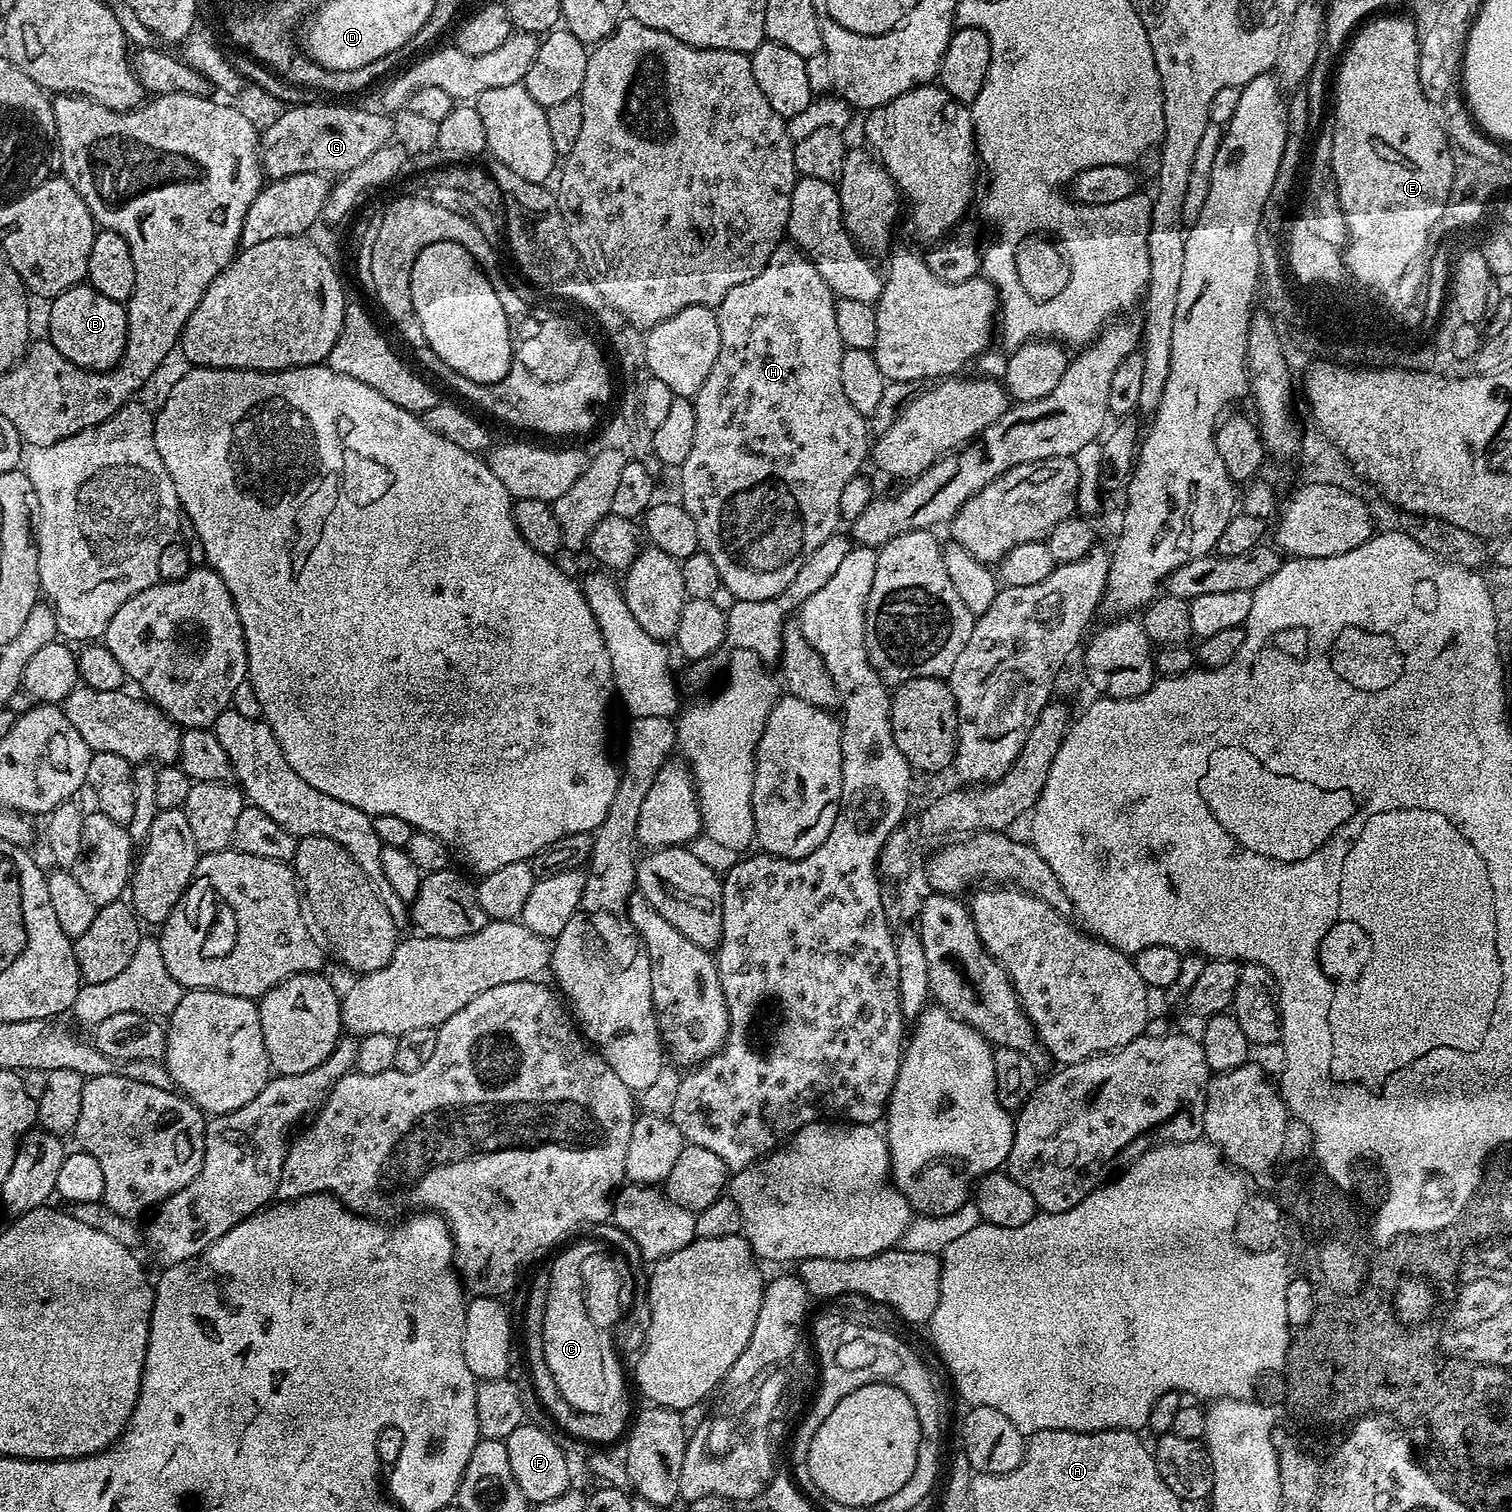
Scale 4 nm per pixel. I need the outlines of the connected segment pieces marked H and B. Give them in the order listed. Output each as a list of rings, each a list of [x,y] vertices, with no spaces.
[[[781,242],[774,250],[774,254],[770,254],[770,262],[766,262],[766,266],[754,278],[750,278],[746,282],[742,282],[738,286],[734,286],[730,290],[730,294],[726,294],[726,298],[722,298],[722,302],[716,308],[716,317],[718,318],[718,330],[722,334],[722,346],[718,350],[718,358],[714,362],[714,367],[710,370],[710,374],[706,378],[706,382],[702,382],[702,390],[698,390],[698,394],[694,397],[696,405],[696,426],[694,428],[694,446],[690,450],[690,454],[686,457],[686,462],[681,464],[678,469],[680,475],[680,496],[679,503],[684,505],[686,511],[690,514],[690,518],[694,518],[694,526],[698,526],[698,538],[703,552],[710,554],[710,559],[714,562],[714,566],[718,566],[718,574],[720,575],[720,583],[734,595],[735,599],[772,599],[776,595],[782,594],[784,590],[793,581],[794,576],[801,569],[802,564],[806,562],[806,558],[813,554],[818,546],[822,545],[831,535],[838,532],[842,521],[840,511],[838,510],[838,501],[842,499],[842,490],[846,486],[846,482],[850,482],[850,478],[861,475],[860,468],[870,456],[870,424],[862,414],[858,414],[858,410],[854,410],[854,406],[850,406],[850,398],[846,398],[845,392],[842,391],[842,354],[845,346],[842,342],[842,334],[838,334],[838,321],[834,318],[834,310],[836,309],[837,297],[832,295],[830,286],[826,286],[826,282],[822,282],[822,274],[818,274],[818,270],[814,266],[814,262],[810,262],[808,257],[791,242]]]
[[[75,284],[70,290],[58,294],[50,303],[50,322],[47,339],[70,362],[90,372],[107,372],[124,357],[128,341],[128,310],[124,304],[98,294],[92,285]]]

